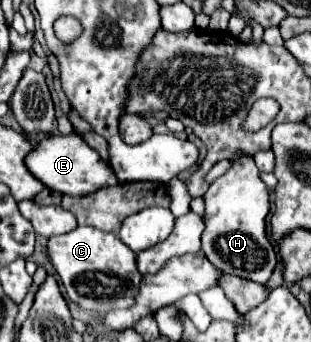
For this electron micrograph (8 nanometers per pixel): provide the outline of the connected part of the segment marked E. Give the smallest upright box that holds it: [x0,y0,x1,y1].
[26,133,118,195]

